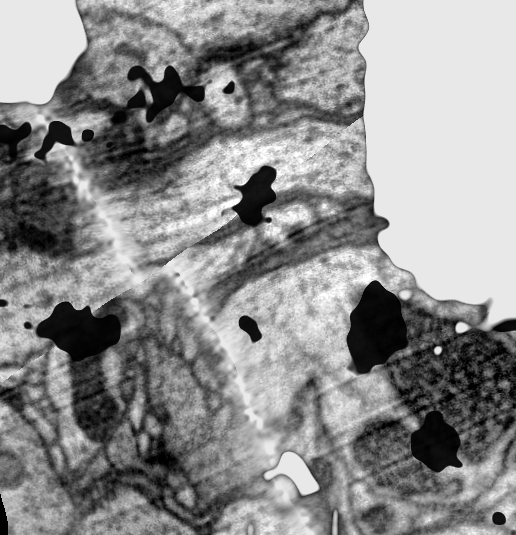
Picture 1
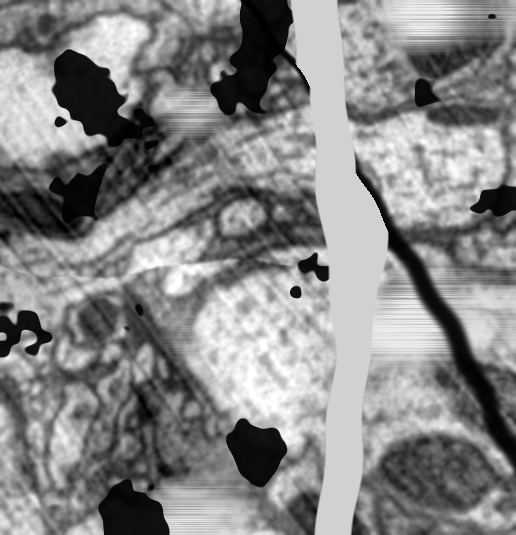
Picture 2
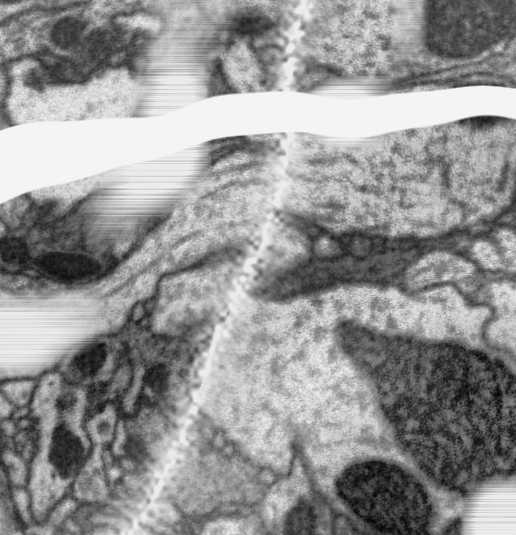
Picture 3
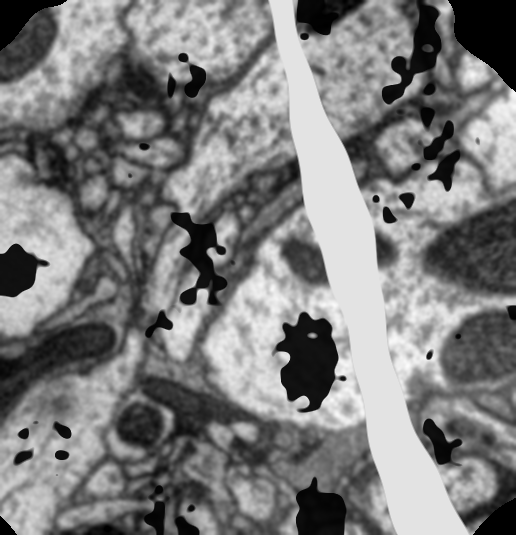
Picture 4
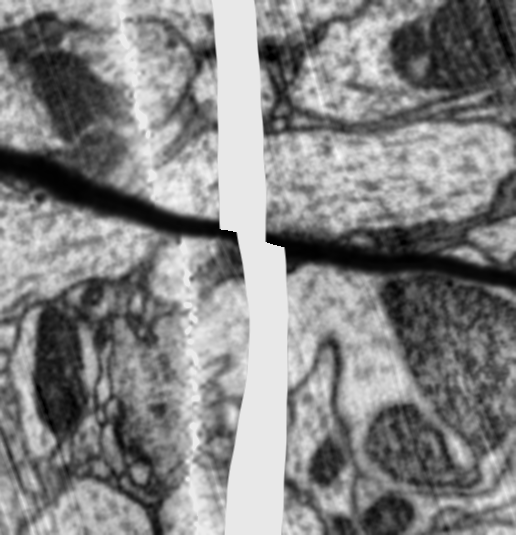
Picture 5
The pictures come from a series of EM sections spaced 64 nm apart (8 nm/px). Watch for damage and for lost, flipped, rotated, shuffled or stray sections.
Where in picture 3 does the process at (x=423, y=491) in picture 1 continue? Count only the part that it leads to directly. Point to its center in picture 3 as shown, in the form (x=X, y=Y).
(x=408, y=447)

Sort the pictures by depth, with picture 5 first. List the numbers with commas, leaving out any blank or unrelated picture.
5, 1, 3, 2, 4

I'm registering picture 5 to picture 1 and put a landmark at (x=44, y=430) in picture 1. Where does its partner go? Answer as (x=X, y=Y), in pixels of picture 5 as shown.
(x=7, y=426)

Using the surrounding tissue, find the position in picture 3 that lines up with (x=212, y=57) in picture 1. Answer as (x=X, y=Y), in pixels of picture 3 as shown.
(x=230, y=27)

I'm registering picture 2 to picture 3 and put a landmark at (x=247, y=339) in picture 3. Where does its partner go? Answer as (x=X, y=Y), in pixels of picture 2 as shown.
(x=258, y=318)

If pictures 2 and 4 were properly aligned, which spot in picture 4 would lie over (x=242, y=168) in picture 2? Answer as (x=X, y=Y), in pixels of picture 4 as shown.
(x=199, y=203)

